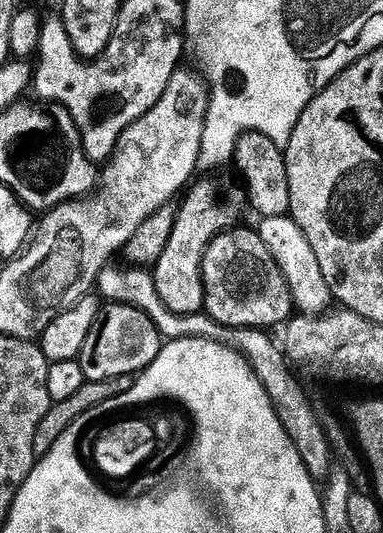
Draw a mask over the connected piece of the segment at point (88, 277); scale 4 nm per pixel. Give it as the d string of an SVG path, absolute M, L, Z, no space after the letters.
M180 66L177 68L175 72L172 74L172 78L170 78L170 82L168 82L168 86L165 87L164 94L161 95L160 102L156 104L153 108L151 108L148 113L144 114L144 116L140 117L134 124L130 125L128 129L123 132L120 136L117 143L114 145L112 152L114 152L112 158L109 160L106 166L103 165L99 175L99 182L94 190L93 194L87 195L84 199L75 199L69 200L69 202L63 202L50 210L44 212L36 222L36 236L38 232L38 255L37 259L39 261L49 258L53 250L55 249L58 242L62 242L62 244L66 244L66 241L70 241L71 234L77 234L79 238L81 238L81 252L80 252L80 260L84 262L84 268L82 270L82 274L80 274L79 279L75 282L74 285L67 288L67 291L59 299L59 305L61 307L70 307L73 304L78 304L79 301L83 299L87 299L89 297L89 290L93 291L95 286L97 285L98 277L105 269L107 265L109 265L113 258L112 256L116 253L121 253L123 248L128 243L130 238L132 238L132 234L135 234L138 227L142 225L146 219L158 209L169 205L174 199L172 199L175 195L175 198L189 185L189 182L193 179L195 172L198 167L199 160L199 152L200 146L202 142L202 134L203 128L205 124L205 118L207 116L209 104L210 104L210 91L208 89L208 83L204 80L204 78L195 70L188 70L185 66Z

